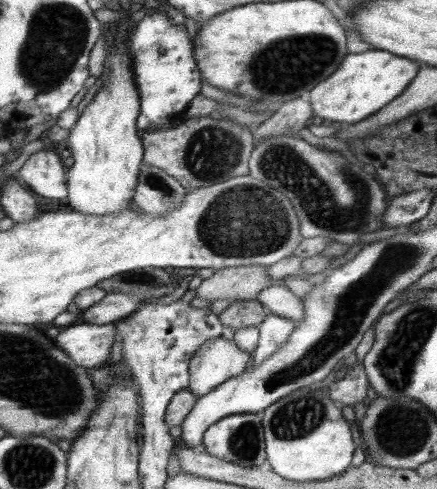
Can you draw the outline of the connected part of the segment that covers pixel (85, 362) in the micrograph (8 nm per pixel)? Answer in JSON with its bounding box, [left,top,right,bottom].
[52,322,115,369]

